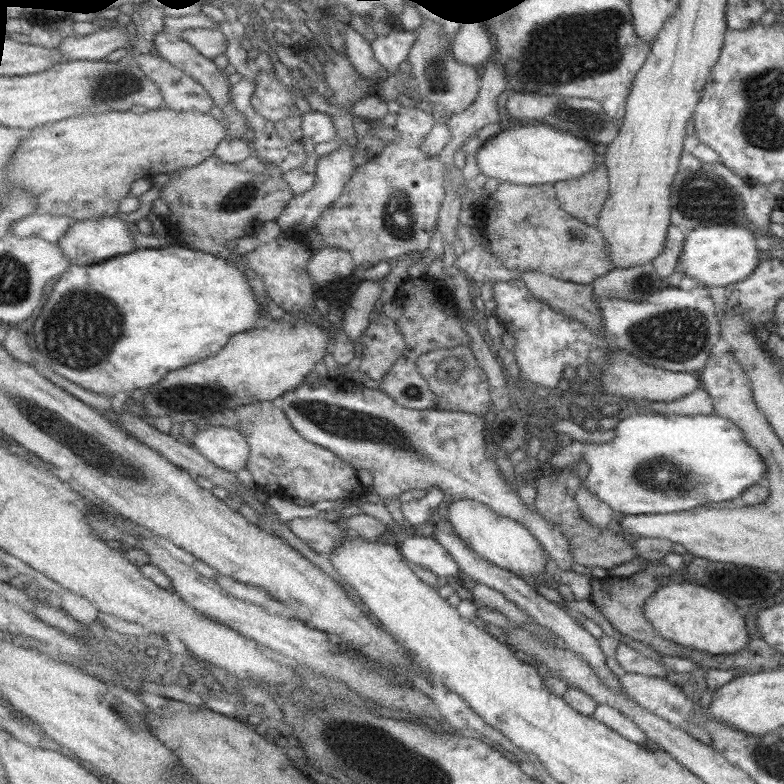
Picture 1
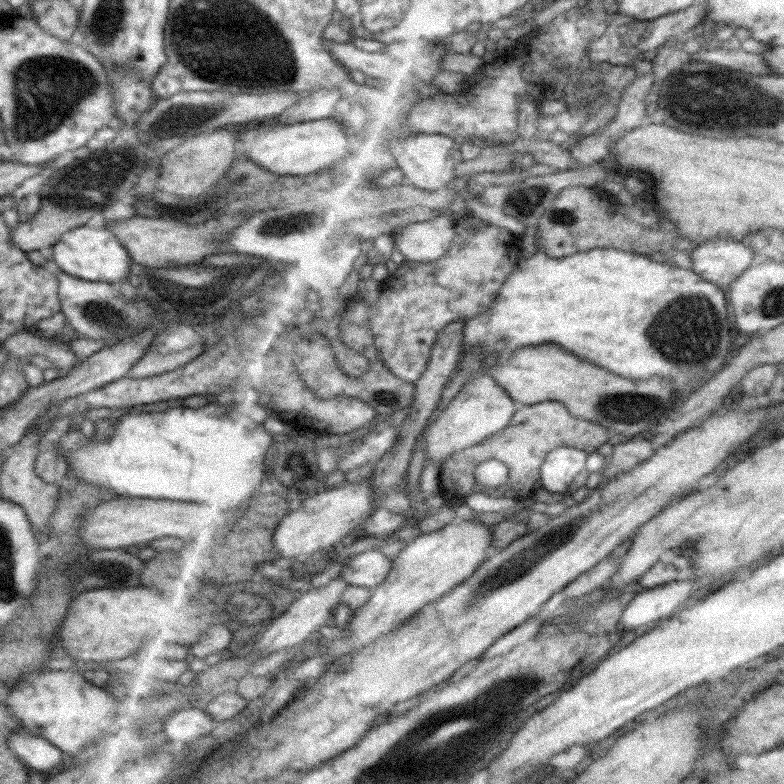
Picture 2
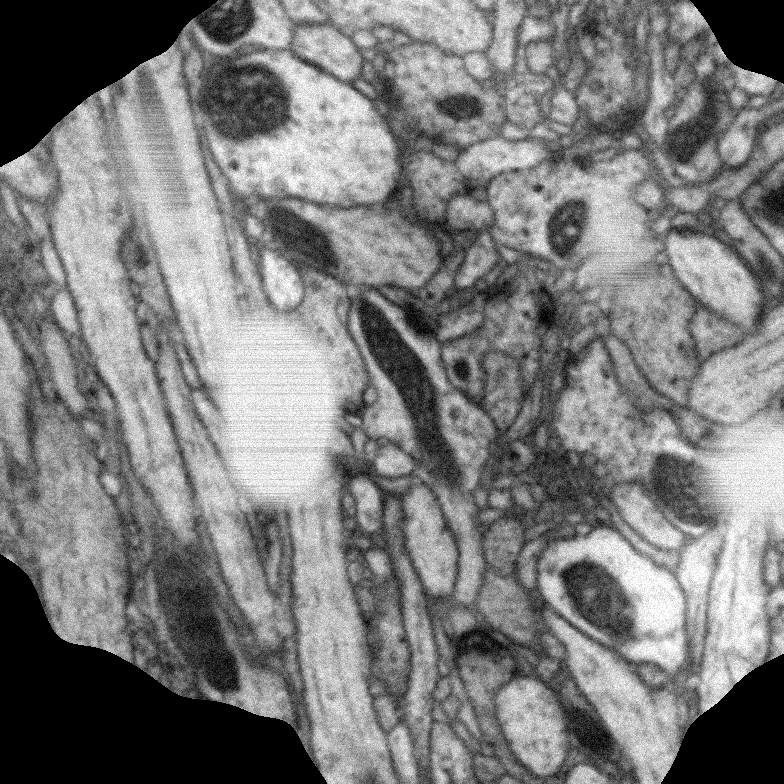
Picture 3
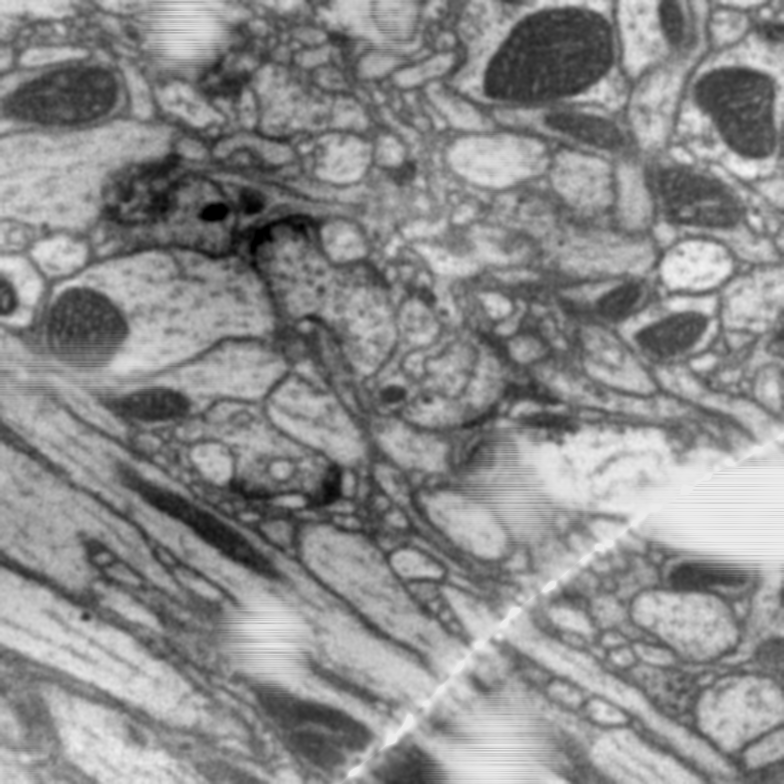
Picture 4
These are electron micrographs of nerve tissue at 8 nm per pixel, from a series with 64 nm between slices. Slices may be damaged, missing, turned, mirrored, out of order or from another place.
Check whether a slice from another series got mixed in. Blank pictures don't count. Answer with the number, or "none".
none

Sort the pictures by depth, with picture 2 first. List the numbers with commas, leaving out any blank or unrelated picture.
2, 4, 1, 3

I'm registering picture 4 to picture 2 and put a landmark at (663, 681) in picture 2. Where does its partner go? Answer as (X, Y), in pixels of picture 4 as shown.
(110, 677)

